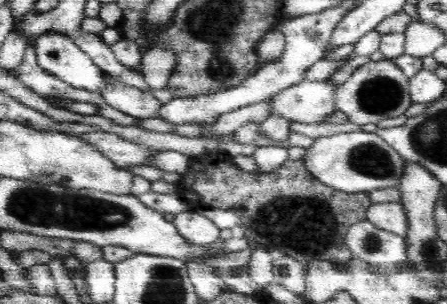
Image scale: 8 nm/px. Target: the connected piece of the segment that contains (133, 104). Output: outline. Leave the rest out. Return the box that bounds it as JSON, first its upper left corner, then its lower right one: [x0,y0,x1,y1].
[101,74,162,119]

